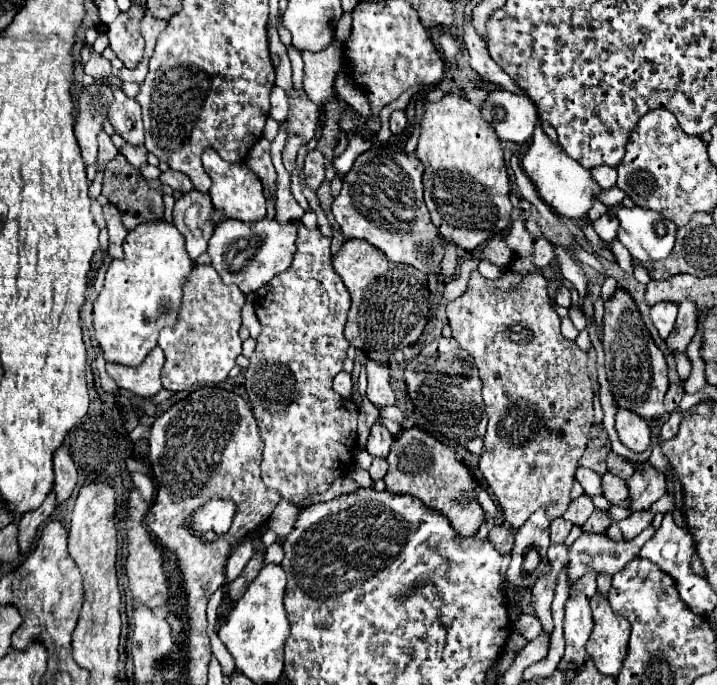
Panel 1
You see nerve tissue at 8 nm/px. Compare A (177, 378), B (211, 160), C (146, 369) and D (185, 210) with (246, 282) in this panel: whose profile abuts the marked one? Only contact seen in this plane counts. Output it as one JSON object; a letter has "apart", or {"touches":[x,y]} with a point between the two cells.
{"A":{"touches":[226,283]},"B":{"touches":[244,221]},"C":"apart","D":{"touches":[209,238]}}

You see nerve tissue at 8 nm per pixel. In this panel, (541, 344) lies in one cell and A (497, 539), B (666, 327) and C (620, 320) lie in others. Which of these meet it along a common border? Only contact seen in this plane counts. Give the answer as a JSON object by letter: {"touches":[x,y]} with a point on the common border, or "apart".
{"A":{"touches":[514,536]},"B":"apart","C":"apart"}

